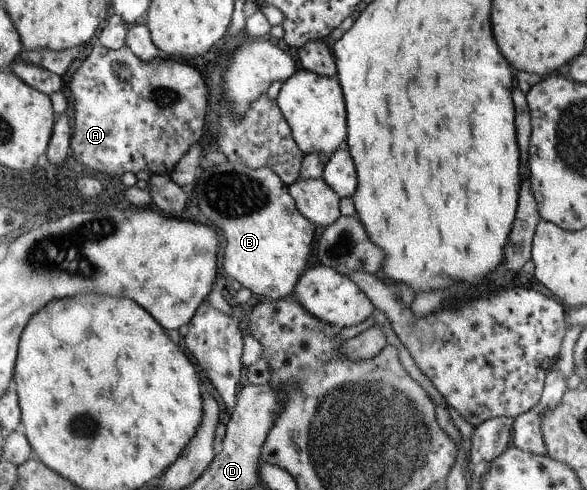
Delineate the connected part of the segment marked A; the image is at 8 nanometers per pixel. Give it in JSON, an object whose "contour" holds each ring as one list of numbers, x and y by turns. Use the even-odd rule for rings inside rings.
{"contour":[[98,42,95,43,91,53,81,62,81,66,79,66,77,71,73,74,69,84,69,90,71,90,71,96,73,96,73,114,75,114,75,116,73,116,73,136,71,138,70,148,77,162,80,162,83,166,89,168,89,170,97,170,97,172,103,172,103,174,110,174,112,177,114,175,122,176,122,174,125,173,133,173,135,175,137,172,141,172,141,170,145,170,145,172,151,175,171,176,175,165,183,158,183,155,195,145,195,142,201,138,201,134,203,134,205,116,207,116,207,86,205,86,205,80,203,80,203,76,199,74,199,70,185,61,179,62,177,59,163,56,145,62,127,45,119,50,109,50],[123,63,131,68,132,76,127,82,121,82,117,74,113,75,113,65,118,64,123,66]]}

